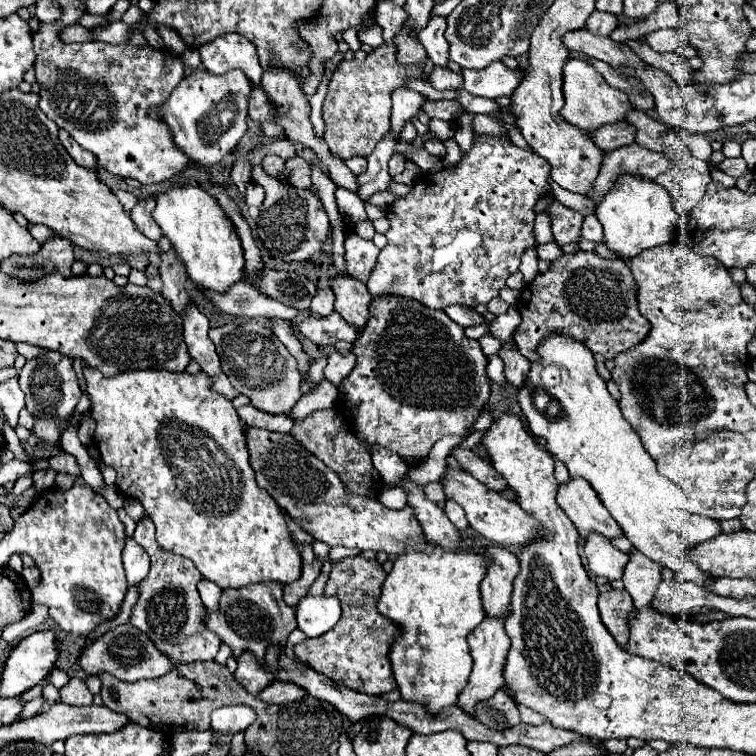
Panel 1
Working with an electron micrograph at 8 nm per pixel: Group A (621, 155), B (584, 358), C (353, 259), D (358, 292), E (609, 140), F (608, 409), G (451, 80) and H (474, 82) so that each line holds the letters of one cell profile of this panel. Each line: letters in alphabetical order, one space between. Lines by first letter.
A
B F
C
D
E
G
H

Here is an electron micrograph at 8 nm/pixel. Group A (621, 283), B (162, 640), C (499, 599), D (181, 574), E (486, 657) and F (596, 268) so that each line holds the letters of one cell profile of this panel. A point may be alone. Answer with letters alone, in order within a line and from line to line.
A F
B D
C
E

